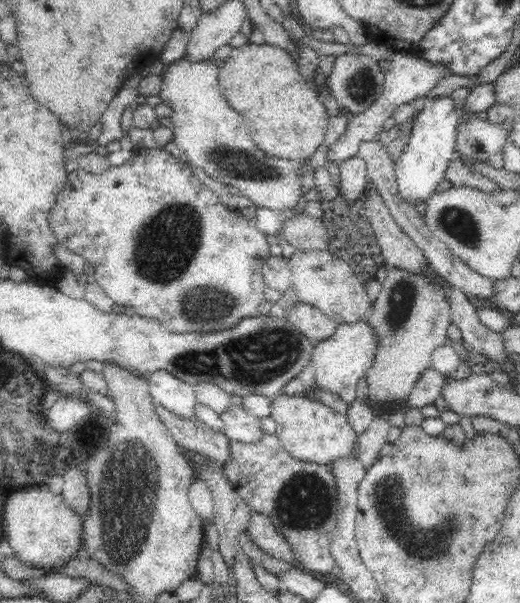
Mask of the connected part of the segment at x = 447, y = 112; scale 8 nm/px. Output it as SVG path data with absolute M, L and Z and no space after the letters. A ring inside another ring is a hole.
M450 96L435 97L425 104L414 118L408 145L394 163L398 195L409 204L425 202L435 193L437 184L445 178L448 165L456 157L456 132L461 112Z

